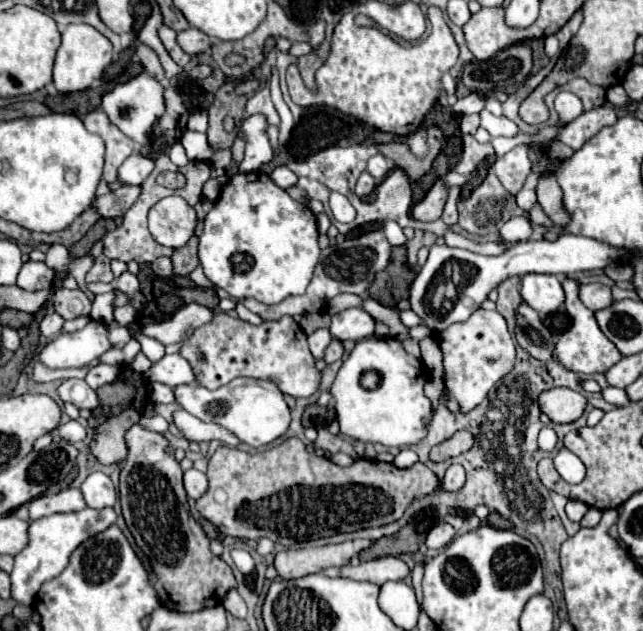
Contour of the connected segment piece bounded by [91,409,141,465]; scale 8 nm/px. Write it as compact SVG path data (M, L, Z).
M125 409L123 413L109 417L103 425L99 425L95 429L95 435L91 441L91 451L103 465L125 461L125 457L127 457L125 433L129 431L131 425L139 423L139 417L141 417L139 411Z

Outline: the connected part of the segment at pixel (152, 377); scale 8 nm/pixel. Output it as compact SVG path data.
M179 353L165 355L159 363L153 363L153 367L147 373L143 373L143 377L147 377L149 381L165 383L169 387L197 381L197 373L193 371L191 363Z

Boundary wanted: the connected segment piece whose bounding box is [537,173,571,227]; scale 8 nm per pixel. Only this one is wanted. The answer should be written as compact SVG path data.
M547 173L539 179L537 185L537 197L539 197L539 205L543 207L545 215L559 227L567 225L571 221L569 211L563 205L563 191L555 179L555 175Z

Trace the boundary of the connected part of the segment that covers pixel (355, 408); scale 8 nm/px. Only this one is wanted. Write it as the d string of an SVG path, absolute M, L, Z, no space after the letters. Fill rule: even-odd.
M381 337L357 343L343 361L331 387L341 433L363 443L381 443L385 447L407 447L421 441L425 427L431 423L431 401L425 397L423 385L423 363L411 357L399 339ZM365 371L379 373L383 387L371 391L361 387L361 375Z

